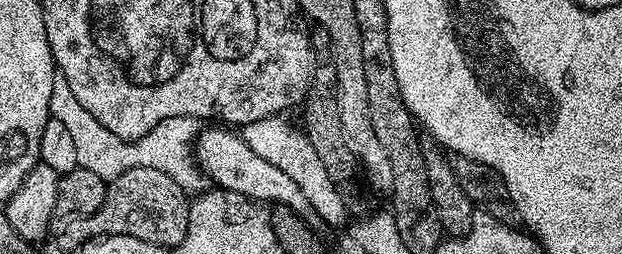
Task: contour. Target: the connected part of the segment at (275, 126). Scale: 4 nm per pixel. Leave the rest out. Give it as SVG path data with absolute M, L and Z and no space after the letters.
M282 115L270 116L264 120L242 125L243 140L261 158L274 160L277 166L281 166L281 170L285 170L285 174L289 174L289 178L293 178L293 182L297 182L297 186L301 186L301 190L307 192L309 202L313 202L317 214L321 214L324 218L344 215L341 194L337 194L333 182L329 182L329 174L325 174L325 165L321 162L321 158L317 158L313 146L309 146L309 138L296 125L295 129L289 121L283 119L287 118Z

